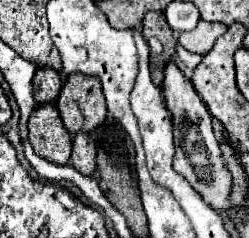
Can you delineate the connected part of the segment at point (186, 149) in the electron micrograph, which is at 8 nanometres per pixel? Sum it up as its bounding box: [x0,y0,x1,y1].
[163,62,231,218]

